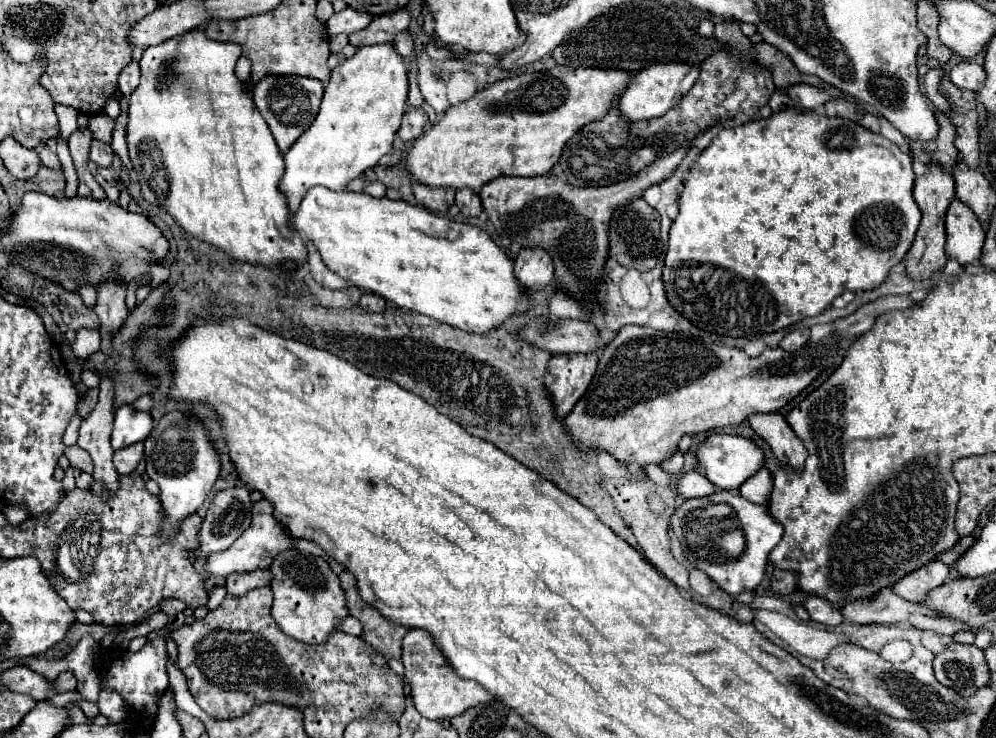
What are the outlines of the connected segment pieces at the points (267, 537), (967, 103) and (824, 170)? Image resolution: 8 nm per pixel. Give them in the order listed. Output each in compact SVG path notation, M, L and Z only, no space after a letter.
M260 500L254 504L250 528L246 532L242 532L242 536L228 550L208 556L206 574L208 576L228 576L232 572L252 572L256 568L268 568L270 560L274 560L274 556L278 552L294 548L292 540L294 538L282 530L282 524L278 524L274 520L274 506L268 500Z
M942 80L942 94L948 98L950 102L950 120L956 126L956 148L962 154L962 160L976 170L978 168L978 104L976 104L976 96L968 90L956 88L950 80Z
M790 108L776 112L766 120L750 120L738 126L722 128L712 138L710 146L698 156L698 162L690 168L690 178L684 184L684 192L680 194L680 214L670 228L668 254L664 260L664 284L670 304L702 330L720 336L750 338L792 326L808 316L818 316L844 290L860 292L878 288L886 280L890 268L902 262L904 254L910 250L920 224L920 208L912 198L914 178L912 156L902 152L894 142L862 128L860 124L844 118L820 116L814 110L800 112Z

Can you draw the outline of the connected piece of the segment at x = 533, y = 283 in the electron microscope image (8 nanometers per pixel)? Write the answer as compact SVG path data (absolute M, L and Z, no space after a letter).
M522 248L516 256L516 278L530 290L544 288L554 280L554 264L542 248Z

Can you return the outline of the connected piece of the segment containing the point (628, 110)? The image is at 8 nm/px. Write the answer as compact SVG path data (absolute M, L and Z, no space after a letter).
M654 64L642 72L636 72L632 78L632 84L626 88L618 102L618 112L622 118L630 122L638 120L652 120L664 116L670 108L678 104L678 100L694 86L698 80L700 68L690 64Z

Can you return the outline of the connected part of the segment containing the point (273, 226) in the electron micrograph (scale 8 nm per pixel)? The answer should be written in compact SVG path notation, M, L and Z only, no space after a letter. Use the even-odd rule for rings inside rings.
M202 28L144 50L138 62L140 84L128 98L126 140L134 176L148 204L164 208L188 234L222 248L228 256L266 268L274 268L286 258L300 266L306 262L308 250L302 236L290 228L288 204L278 190L284 160L268 124L248 96L246 84L234 74L240 54L238 44L210 40ZM170 52L178 52L178 56L170 60Z

